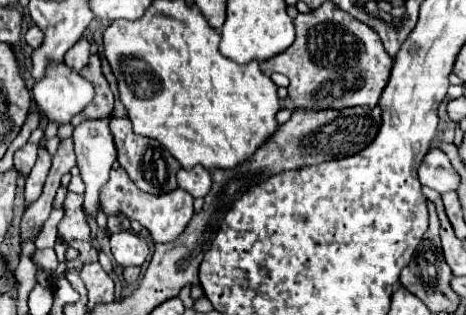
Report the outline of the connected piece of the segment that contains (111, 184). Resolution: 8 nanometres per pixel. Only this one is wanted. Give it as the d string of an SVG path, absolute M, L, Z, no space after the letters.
M114 165L114 169L110 171L110 179L104 185L104 189L100 191L100 201L102 201L106 215L122 211L128 219L136 219L144 229L148 229L154 243L174 241L186 229L186 225L190 223L190 219L194 215L194 209L192 209L194 199L190 197L190 193L186 193L184 189L176 189L174 193L166 193L166 197L154 197L154 195L142 193L130 181L128 173L120 165Z

